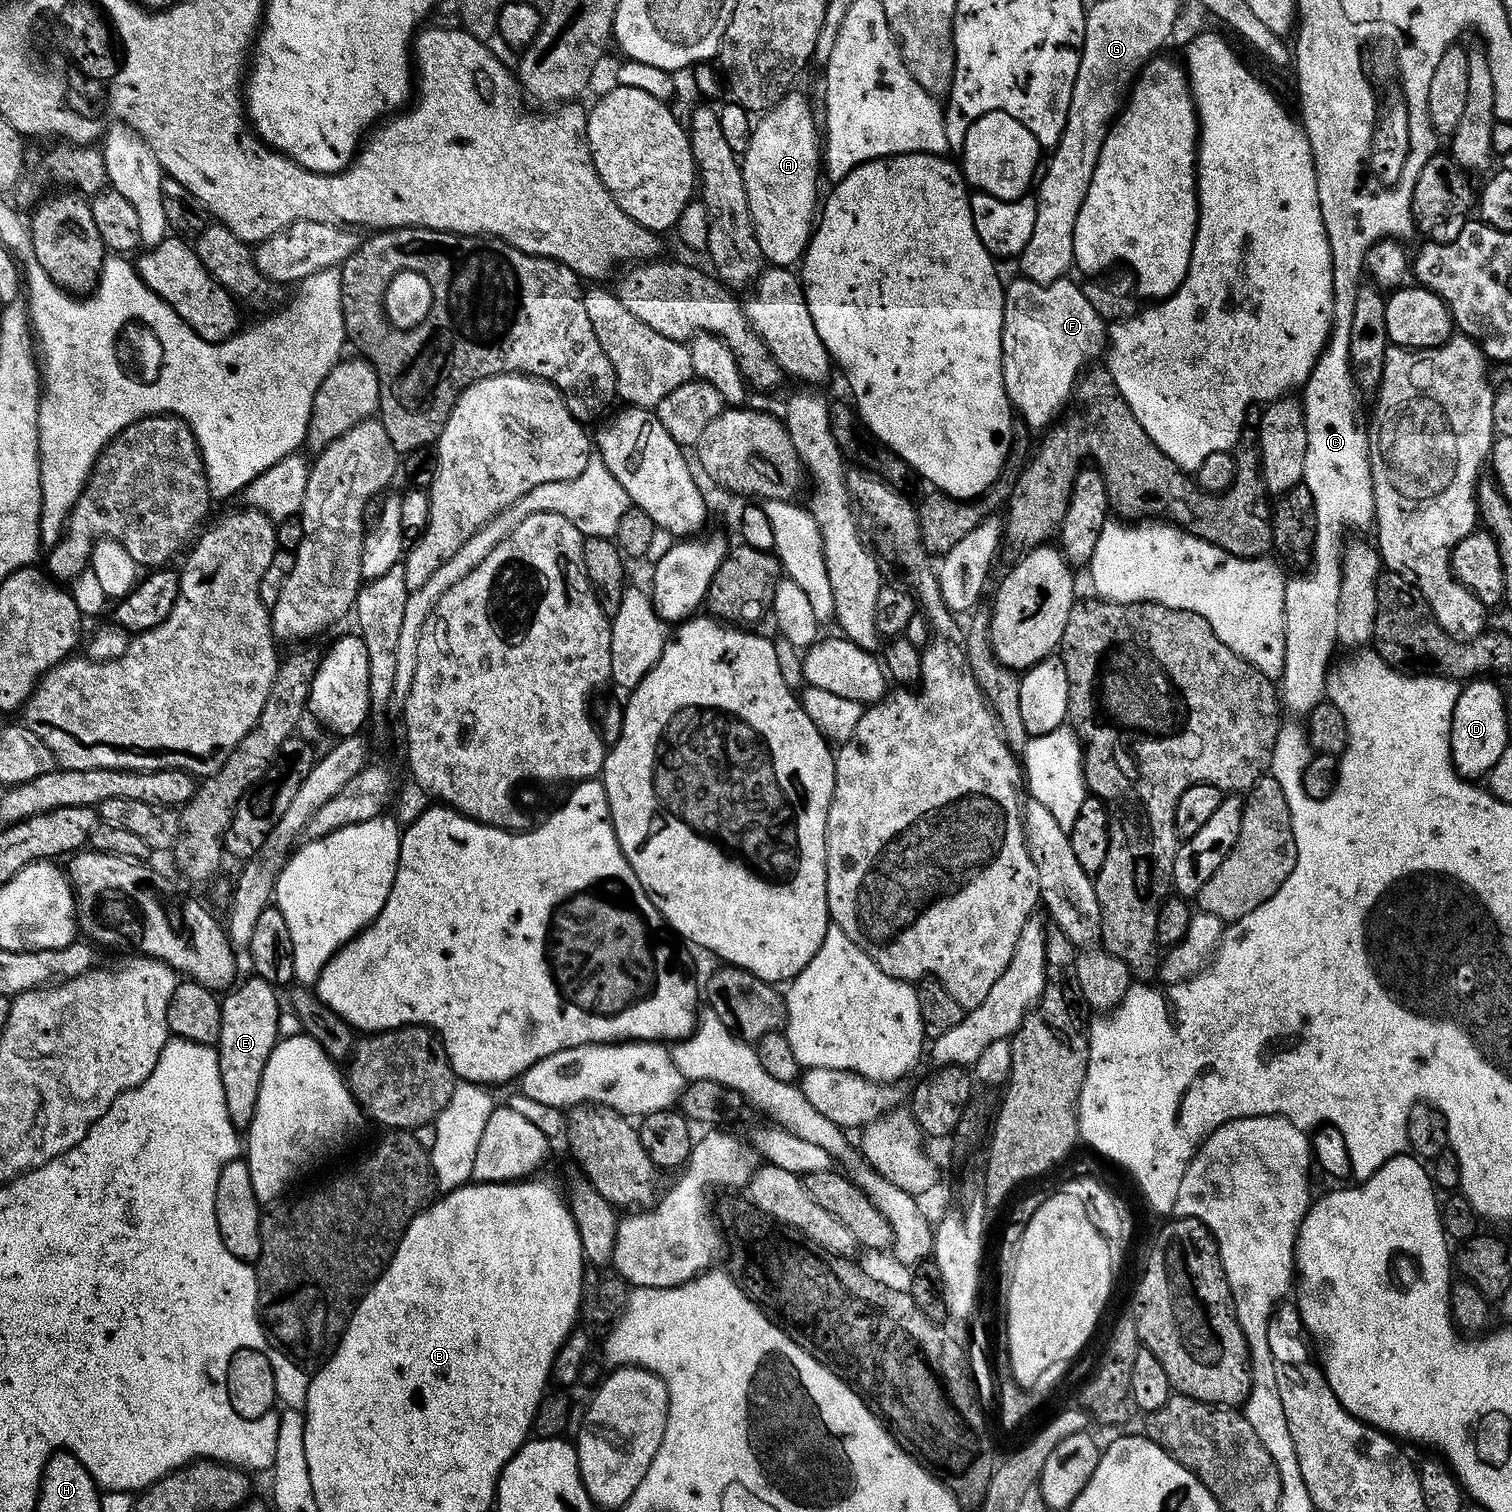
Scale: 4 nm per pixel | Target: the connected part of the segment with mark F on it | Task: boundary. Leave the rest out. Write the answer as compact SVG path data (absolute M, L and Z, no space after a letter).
M1027 278L1007 281L1004 290L1004 325L1002 326L1002 378L1004 389L1019 419L1029 429L1044 430L1057 419L1056 411L1073 395L1078 377L1106 348L1106 321L1090 306L1083 287L1072 278L1039 284Z

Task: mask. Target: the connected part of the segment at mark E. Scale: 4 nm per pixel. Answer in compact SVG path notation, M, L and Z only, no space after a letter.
M255 974L249 976L249 980L241 979L220 1000L222 1026L220 1039L215 1045L218 1066L222 1074L222 1090L226 1094L226 1106L228 1113L232 1115L232 1125L237 1130L247 1130L250 1126L266 1062L277 1040L282 1036L280 1004L276 1001L277 989L260 976Z

